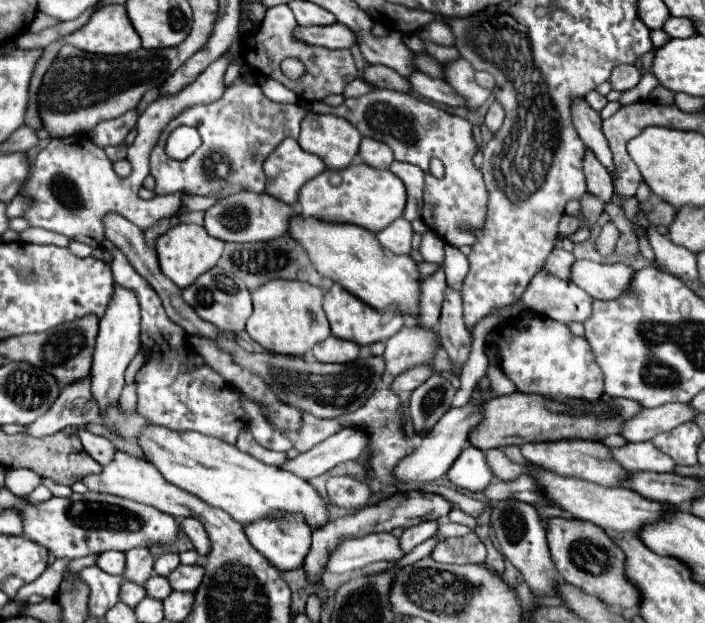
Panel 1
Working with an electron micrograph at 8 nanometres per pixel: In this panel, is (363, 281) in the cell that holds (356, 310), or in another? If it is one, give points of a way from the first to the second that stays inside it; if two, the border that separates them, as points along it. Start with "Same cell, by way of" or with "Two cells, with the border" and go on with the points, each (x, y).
Two cells, with the border (333, 283), (342, 285), (346, 291), (358, 297), (365, 304), (374, 306), (374, 309), (383, 309), (391, 304), (398, 304), (399, 307)

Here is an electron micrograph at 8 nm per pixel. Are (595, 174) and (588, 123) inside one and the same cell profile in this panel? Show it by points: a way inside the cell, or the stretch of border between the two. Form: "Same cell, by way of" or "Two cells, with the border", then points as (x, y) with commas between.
Two cells, with the border (585, 146), (592, 149), (596, 154), (597, 160), (600, 160), (600, 163), (610, 172)

